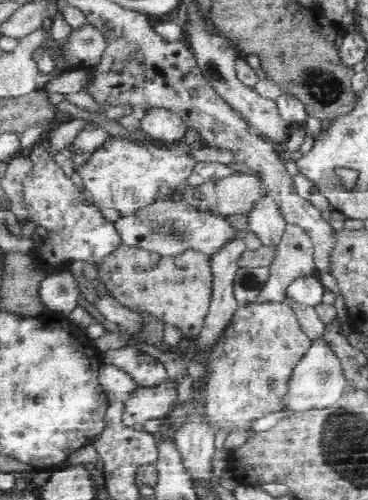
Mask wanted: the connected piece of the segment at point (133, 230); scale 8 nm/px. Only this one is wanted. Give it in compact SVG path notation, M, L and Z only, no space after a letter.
M190 188L184 193L182 201L170 200L172 193L176 190L172 189L168 191L168 195L164 195L164 199L160 197L154 203L141 207L132 214L121 216L115 222L115 228L123 239L123 244L156 253L162 257L174 257L188 250L194 250L211 259L219 249L232 241L241 229L231 224L231 215L200 211L199 207L192 202L193 189Z

